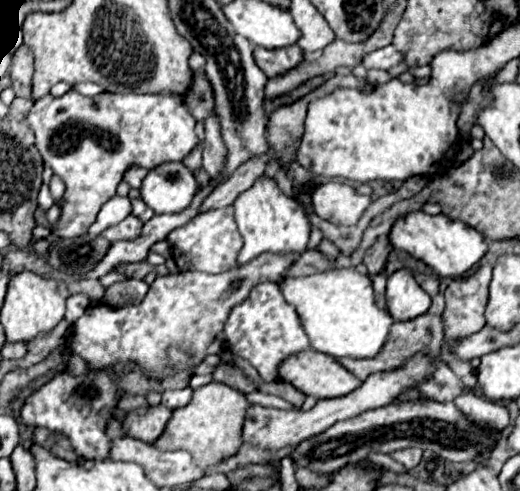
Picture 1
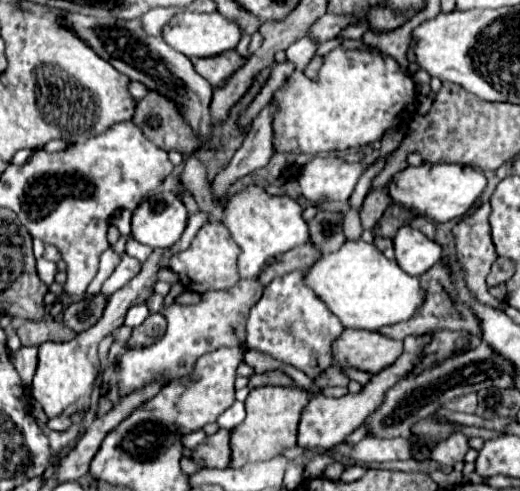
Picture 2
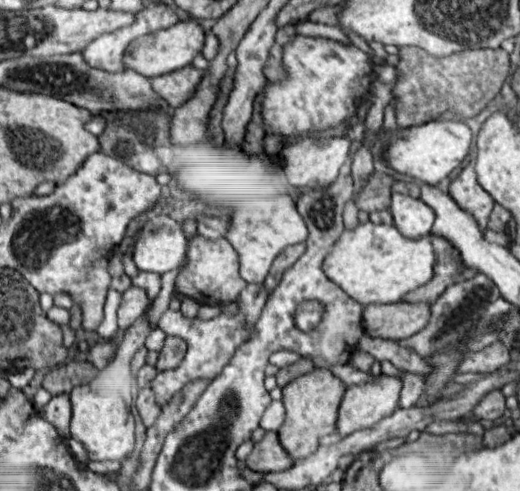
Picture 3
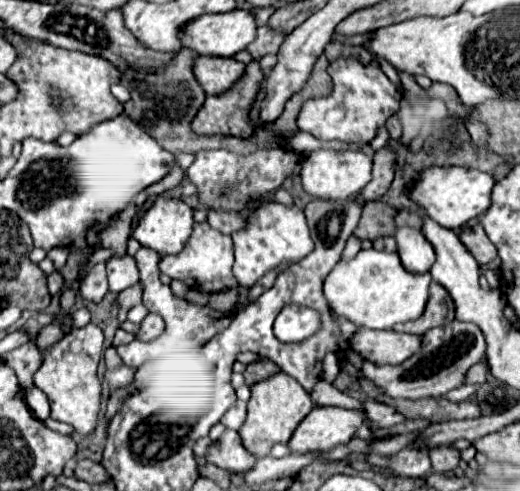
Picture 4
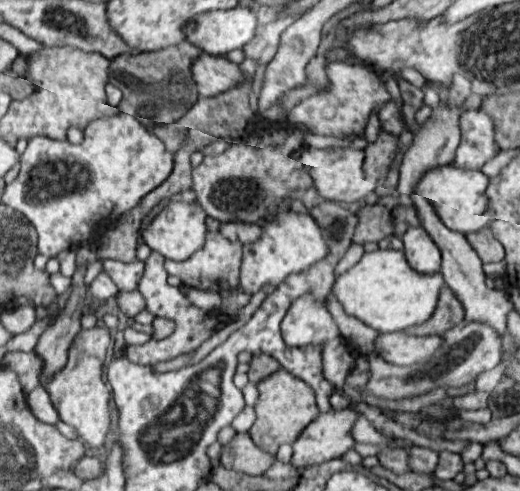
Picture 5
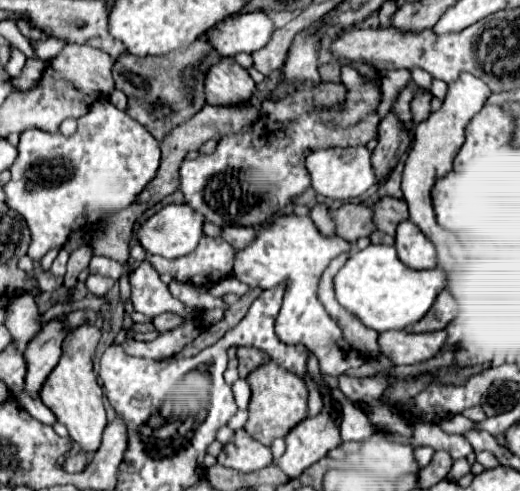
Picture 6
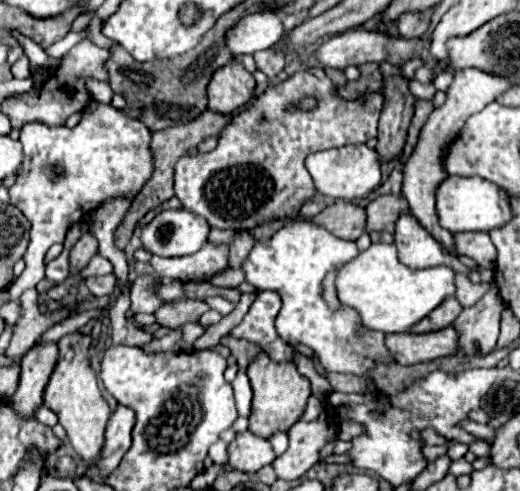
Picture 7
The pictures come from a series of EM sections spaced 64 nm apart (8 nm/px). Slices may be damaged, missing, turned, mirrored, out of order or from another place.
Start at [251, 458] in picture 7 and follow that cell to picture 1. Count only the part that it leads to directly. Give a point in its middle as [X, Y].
[147, 425]

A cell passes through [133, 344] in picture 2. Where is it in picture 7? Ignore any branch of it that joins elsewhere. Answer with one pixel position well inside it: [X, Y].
[174, 316]

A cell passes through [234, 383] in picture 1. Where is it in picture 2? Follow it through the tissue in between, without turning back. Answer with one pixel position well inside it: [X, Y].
[275, 378]

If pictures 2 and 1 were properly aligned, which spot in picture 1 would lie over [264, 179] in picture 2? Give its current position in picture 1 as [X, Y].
[284, 183]

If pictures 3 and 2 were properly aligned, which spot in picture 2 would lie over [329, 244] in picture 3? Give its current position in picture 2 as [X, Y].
[327, 260]

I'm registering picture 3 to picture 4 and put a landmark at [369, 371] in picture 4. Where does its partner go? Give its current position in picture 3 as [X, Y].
[395, 343]

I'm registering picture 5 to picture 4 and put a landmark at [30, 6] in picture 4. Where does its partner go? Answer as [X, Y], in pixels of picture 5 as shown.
[23, 4]

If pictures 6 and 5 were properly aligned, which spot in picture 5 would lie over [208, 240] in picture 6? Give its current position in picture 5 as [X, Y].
[215, 242]

